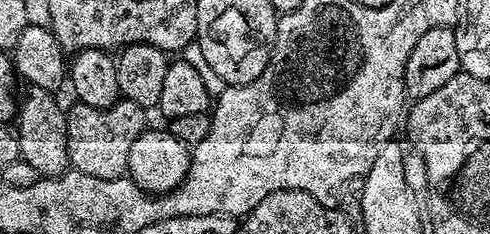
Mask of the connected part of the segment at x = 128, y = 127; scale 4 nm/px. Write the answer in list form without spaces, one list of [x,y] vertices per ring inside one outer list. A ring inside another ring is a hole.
[[[123,99],[114,103],[114,107],[99,109],[98,107],[86,107],[85,105],[73,104],[73,109],[67,110],[68,126],[68,164],[75,172],[82,175],[94,175],[94,179],[118,179],[128,172],[130,163],[130,147],[134,147],[134,139],[138,139],[146,132],[144,117],[146,111],[138,103]]]

